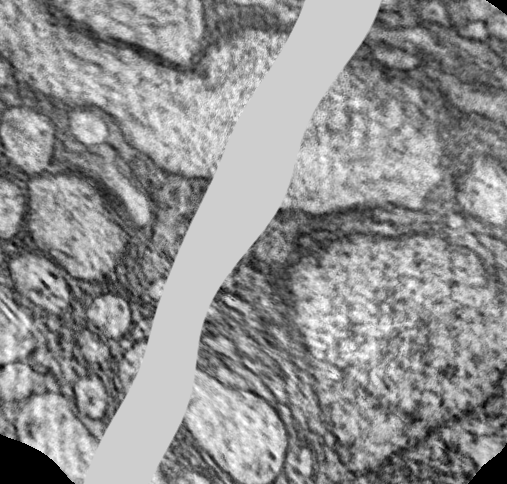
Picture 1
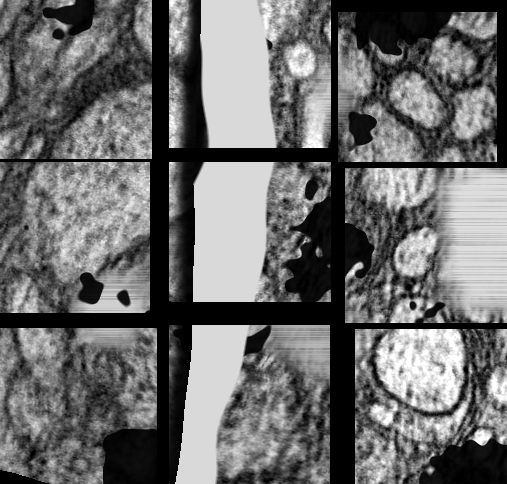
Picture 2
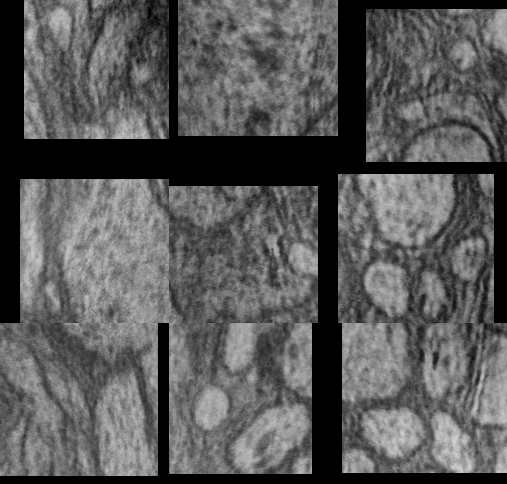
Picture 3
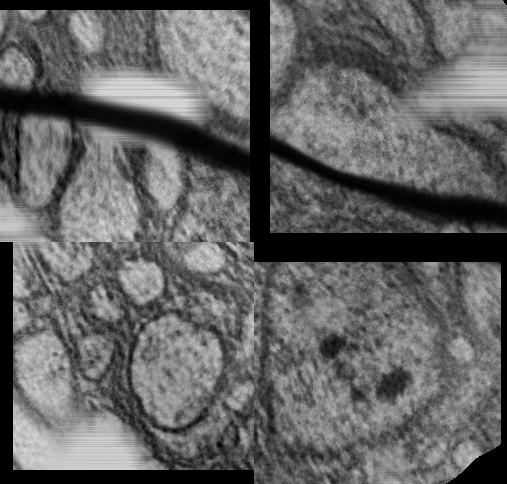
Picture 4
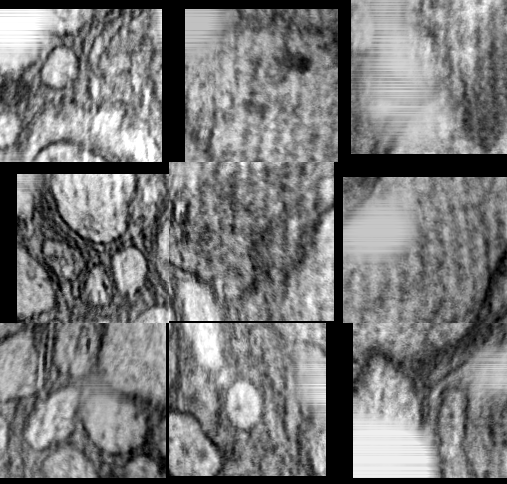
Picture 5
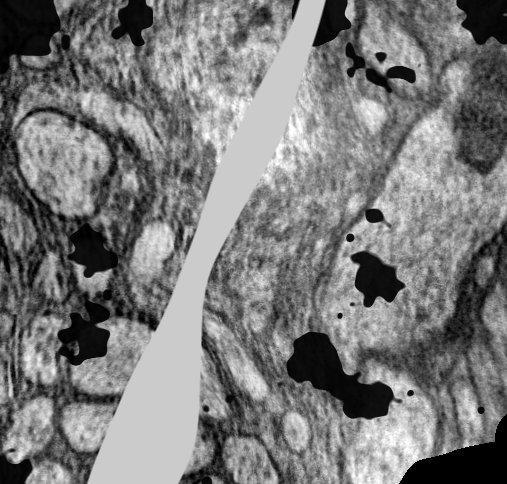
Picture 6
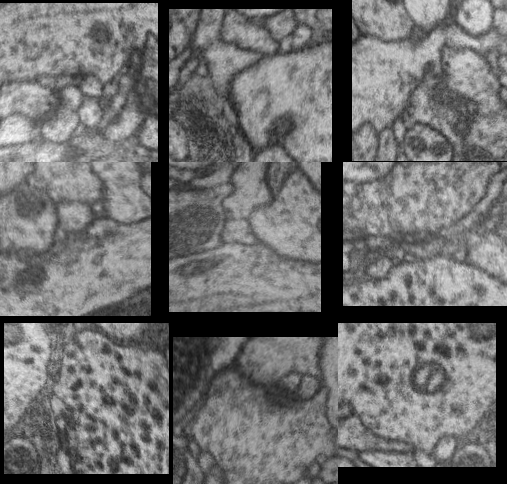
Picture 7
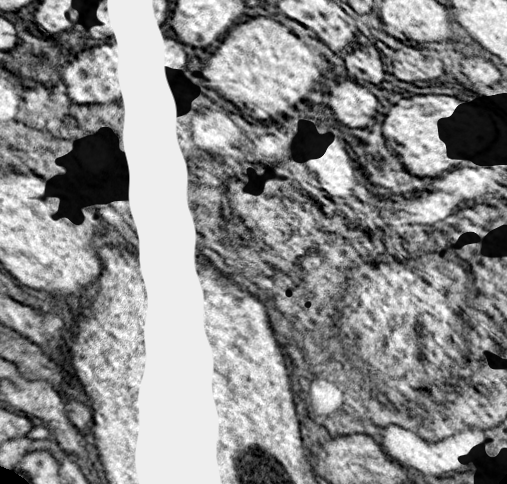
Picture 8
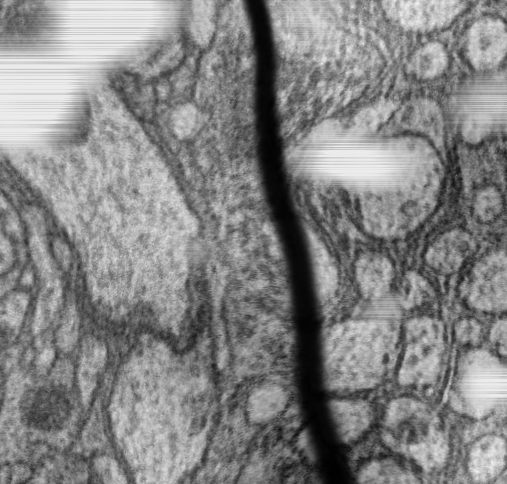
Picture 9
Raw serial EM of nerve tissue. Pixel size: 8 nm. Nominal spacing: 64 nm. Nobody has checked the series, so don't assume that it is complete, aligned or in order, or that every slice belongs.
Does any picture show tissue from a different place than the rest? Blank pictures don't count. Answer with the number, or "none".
7

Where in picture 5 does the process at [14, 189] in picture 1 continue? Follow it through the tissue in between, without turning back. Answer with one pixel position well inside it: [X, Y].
[115, 426]

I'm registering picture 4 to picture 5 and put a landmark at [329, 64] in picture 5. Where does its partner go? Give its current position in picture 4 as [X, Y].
[422, 363]

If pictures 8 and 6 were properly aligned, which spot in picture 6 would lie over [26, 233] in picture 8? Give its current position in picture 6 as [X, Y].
[394, 442]

